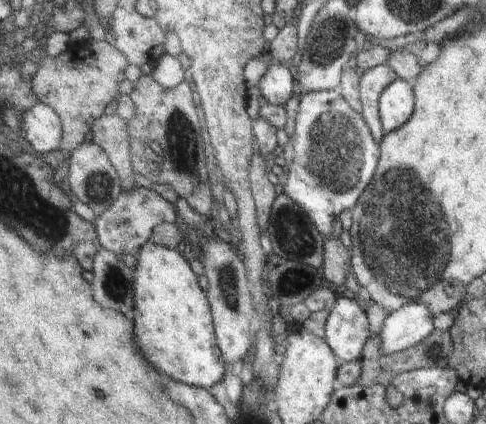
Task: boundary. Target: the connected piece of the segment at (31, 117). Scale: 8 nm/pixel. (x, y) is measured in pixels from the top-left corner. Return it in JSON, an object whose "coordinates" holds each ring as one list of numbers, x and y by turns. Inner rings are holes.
{"coordinates":[[37,101,34,107,24,112,21,122,27,140,35,150,49,154,62,148,64,121,51,105]]}

